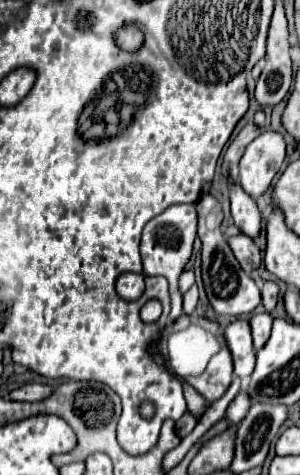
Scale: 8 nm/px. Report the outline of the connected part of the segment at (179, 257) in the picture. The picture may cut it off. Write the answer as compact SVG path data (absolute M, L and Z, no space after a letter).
M174 204L166 208L162 214L152 218L142 232L140 256L144 264L144 276L164 276L170 282L172 296L172 312L170 322L176 322L182 316L182 294L178 292L178 276L182 274L196 238L196 208L194 204Z

